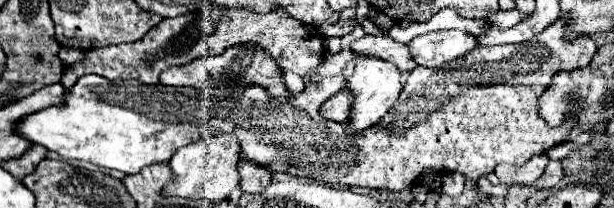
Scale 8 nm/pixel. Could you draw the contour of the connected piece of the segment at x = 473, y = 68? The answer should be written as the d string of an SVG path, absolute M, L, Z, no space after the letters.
M557 19L555 25L551 27L559 27L559 31L555 29L545 29L543 33L539 33L537 37L533 37L531 41L525 41L525 43L517 43L517 45L495 45L495 47L475 47L471 53L463 55L463 57L457 57L453 63L447 63L447 65L441 65L439 69L427 69L427 67L415 67L411 71L411 75L407 77L407 83L401 91L401 97L397 99L397 103L387 111L387 115L379 121L379 125L363 131L363 133L355 133L347 121L345 123L331 123L327 119L323 119L319 115L319 107L321 103L325 102L329 97L333 97L335 93L343 91L345 89L345 83L347 83L347 77L345 75L333 75L333 77L325 77L322 82L317 85L308 85L307 89L303 93L299 93L297 97L293 99L273 99L269 97L259 85L255 87L247 87L245 91L241 93L235 93L231 97L215 97L211 95L209 91L201 91L201 89L193 89L193 87L167 87L167 85L145 85L145 83L139 83L139 81L109 81L105 77L99 77L99 75L85 75L79 79L79 83L65 93L65 105L63 107L49 107L49 109L43 109L39 113L33 113L33 115L27 115L19 125L17 125L17 131L27 137L29 141L37 143L37 145L43 145L47 151L53 151L57 153L61 159L65 161L85 161L85 163L93 163L93 165L99 165L99 167L105 167L105 169L115 169L115 171L121 171L121 173L127 173L127 175L133 175L133 173L139 173L145 165L153 165L153 163L167 163L177 149L193 143L193 141L199 141L199 139L209 139L209 137L215 137L219 133L233 133L239 141L239 155L241 159L249 159L249 161L255 161L259 165L267 165L269 169L273 169L273 173L287 173L287 175L293 175L293 177L299 177L299 179L315 179L319 183L329 183L329 185L349 185L349 187L367 187L367 189L387 189L387 191L401 191L405 189L407 185L413 185L423 169L431 167L435 169L437 173L453 173L453 171L459 171L463 173L465 177L469 179L479 179L487 173L491 173L495 169L497 163L525 163L529 161L533 155L539 155L539 153L545 153L547 149L551 149L553 145L561 143L569 131L573 129L573 121L565 121L561 127L555 127L551 129L539 115L537 115L537 99L539 95L543 95L545 87L551 83L551 77L557 73L557 71L569 71L569 69L577 69L577 67L585 67L589 65L591 57L595 55L595 41L591 37L577 37L575 41L567 41L565 39L565 33L563 33L563 25L567 21L565 19Z

